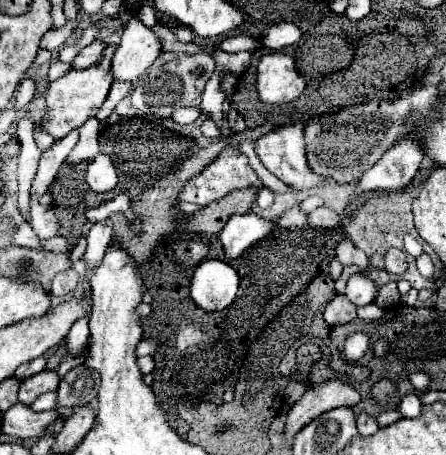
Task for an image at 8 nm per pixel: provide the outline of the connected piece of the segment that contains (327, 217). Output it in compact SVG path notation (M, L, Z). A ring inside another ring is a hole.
M316 208L314 212L308 214L308 222L316 228L324 228L324 230L336 230L340 226L340 216L330 210L330 208Z

